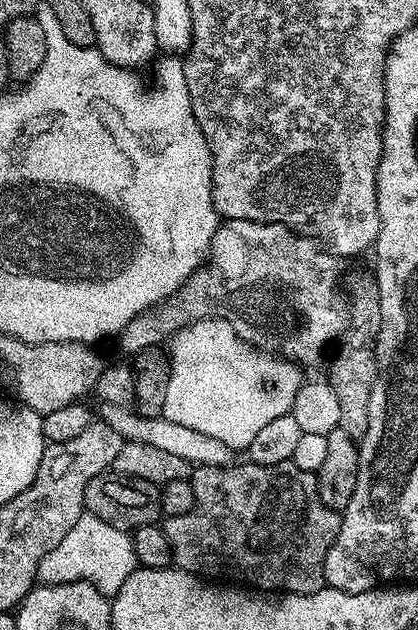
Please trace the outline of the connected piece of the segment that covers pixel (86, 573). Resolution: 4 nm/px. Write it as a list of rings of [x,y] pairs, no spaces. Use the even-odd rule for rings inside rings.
[[[85,514],[78,518],[78,522],[74,522],[74,526],[70,526],[66,538],[62,538],[62,542],[58,542],[58,546],[54,546],[54,550],[50,550],[46,558],[42,558],[36,574],[40,584],[65,584],[85,580],[93,584],[103,596],[111,598],[118,590],[122,590],[122,582],[126,582],[126,578],[130,578],[137,567],[131,535],[125,529],[110,526],[110,522],[102,522],[102,518]]]

